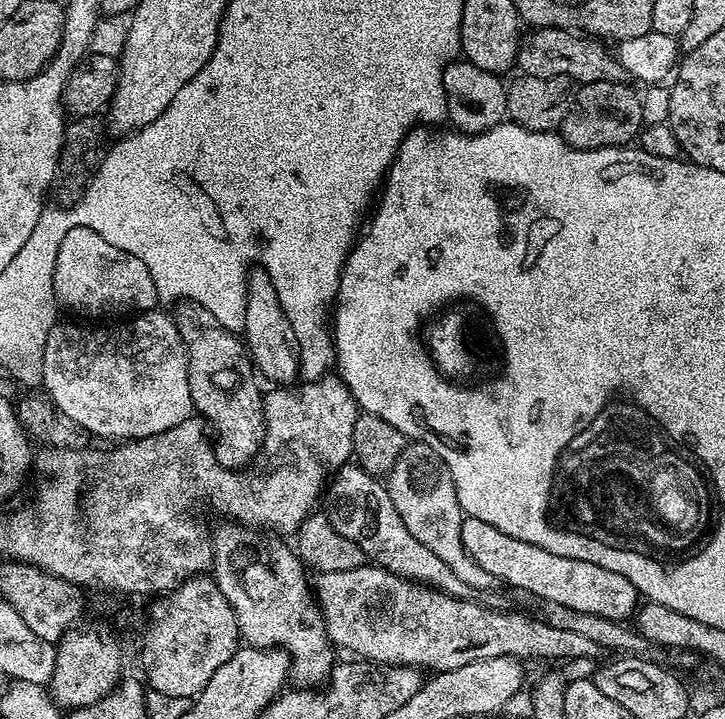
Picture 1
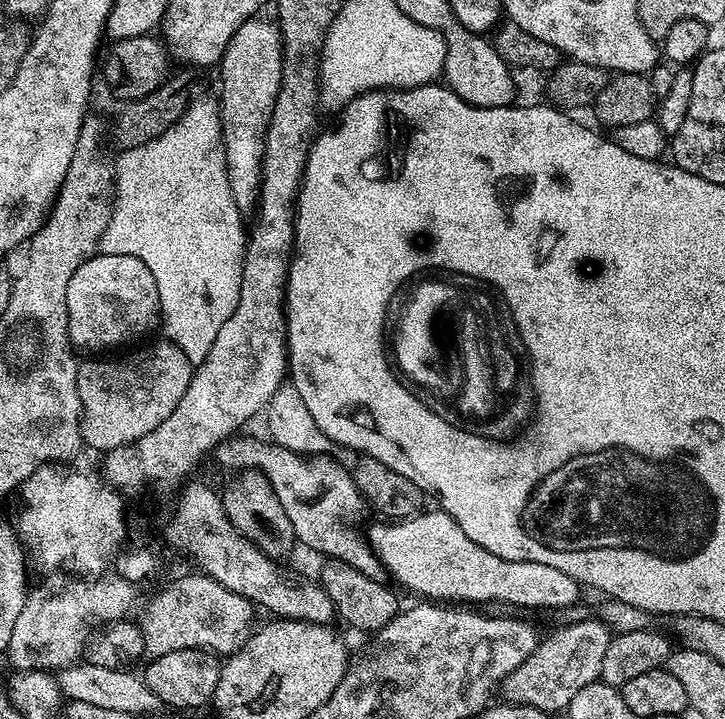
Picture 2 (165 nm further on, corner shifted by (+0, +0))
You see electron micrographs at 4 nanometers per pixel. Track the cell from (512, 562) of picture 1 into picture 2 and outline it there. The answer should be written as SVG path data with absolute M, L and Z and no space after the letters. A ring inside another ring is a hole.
M435 510L436 512L428 511L421 511L420 515L410 516L408 519L399 522L388 522L384 523L385 525L376 524L369 532L366 532L366 539L372 545L372 550L376 553L376 559L380 561L383 571L385 573L388 571L406 591L413 592L416 598L423 598L428 602L459 602L464 606L480 606L476 604L513 604L516 608L557 608L557 610L573 607L579 601L576 599L579 598L580 592L582 593L582 585L574 578L570 578L570 574L562 574L562 570L554 570L554 566L546 566L542 562L522 562L521 560L498 558L498 554L490 554L490 550L478 546L478 542L474 542L474 538L466 538L466 530L462 530L462 526L458 526L458 522L454 522L454 518L450 513L443 510Z

